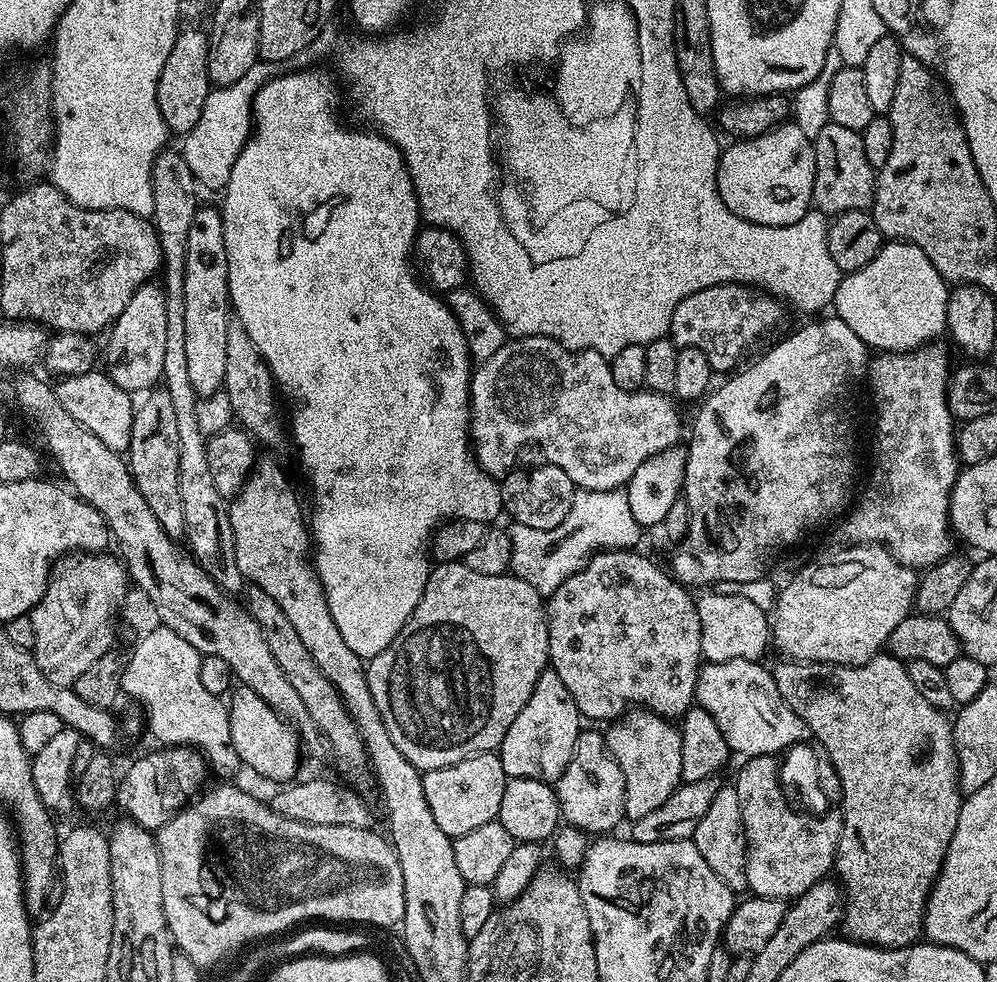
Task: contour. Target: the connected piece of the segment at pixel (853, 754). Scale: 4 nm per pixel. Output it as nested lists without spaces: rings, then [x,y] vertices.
[[[881,654],[870,658],[862,666],[846,666],[845,664],[814,664],[803,660],[785,659],[784,664],[771,669],[774,682],[782,694],[782,698],[806,722],[809,733],[824,747],[827,763],[834,766],[838,778],[842,782],[843,798],[838,802],[838,811],[842,830],[838,838],[836,851],[835,875],[845,895],[843,935],[857,944],[875,944],[877,948],[911,948],[921,939],[924,930],[924,911],[928,905],[928,896],[932,893],[932,884],[942,870],[942,862],[946,858],[946,850],[950,846],[950,838],[954,838],[954,826],[958,826],[958,814],[962,803],[962,789],[956,766],[956,741],[952,738],[952,720],[940,709],[930,706],[922,694],[918,694],[918,686],[910,678],[905,661],[897,660],[891,654]]]

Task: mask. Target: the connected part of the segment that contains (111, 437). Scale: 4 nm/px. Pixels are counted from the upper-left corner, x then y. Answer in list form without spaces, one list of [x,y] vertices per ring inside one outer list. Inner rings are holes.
[[[93,370],[77,376],[66,376],[57,379],[55,392],[62,407],[86,430],[94,434],[110,450],[124,454],[128,451],[130,430],[132,429],[133,397],[122,386],[114,386],[107,371]]]

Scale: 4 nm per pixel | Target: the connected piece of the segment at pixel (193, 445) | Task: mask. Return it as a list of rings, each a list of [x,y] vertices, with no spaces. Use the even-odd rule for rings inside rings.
[[[164,296],[166,298],[166,347],[165,361],[163,362],[163,374],[161,376],[164,390],[170,394],[173,403],[174,414],[177,415],[178,429],[178,482],[180,483],[180,493],[182,494],[182,518],[184,519],[183,539],[186,543],[187,551],[191,552],[193,558],[200,563],[202,570],[214,578],[214,582],[223,592],[229,594],[243,593],[246,588],[246,581],[242,570],[238,570],[238,562],[234,558],[234,534],[230,530],[230,518],[228,517],[228,504],[226,497],[218,494],[218,489],[214,487],[214,478],[210,478],[210,466],[206,462],[207,439],[198,430],[198,420],[196,416],[196,401],[198,399],[196,391],[190,384],[187,376],[186,357],[186,328],[185,328],[185,296]]]

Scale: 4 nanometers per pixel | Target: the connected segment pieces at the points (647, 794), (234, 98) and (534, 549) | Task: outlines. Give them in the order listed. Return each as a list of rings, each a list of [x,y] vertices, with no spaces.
[[[629,710],[618,720],[611,721],[606,728],[606,739],[610,754],[622,766],[626,782],[624,815],[635,822],[646,818],[674,794],[682,781],[682,738],[680,729],[671,719],[647,710]]]
[[[258,62],[238,82],[225,88],[213,87],[206,98],[206,106],[202,106],[202,114],[194,130],[183,133],[184,148],[182,155],[190,168],[193,178],[201,189],[217,188],[223,190],[228,186],[230,170],[244,148],[244,143],[254,132],[252,119],[252,99],[263,86],[264,81],[273,75],[271,63]]]
[[[577,490],[572,499],[570,514],[566,514],[563,522],[558,522],[554,530],[534,530],[534,526],[522,526],[512,522],[506,531],[510,538],[512,553],[511,575],[522,578],[522,582],[530,582],[534,590],[542,597],[550,597],[570,574],[578,574],[582,566],[596,552],[610,548],[635,549],[642,535],[638,522],[634,522],[634,514],[630,511],[630,498],[627,491],[614,490]]]

